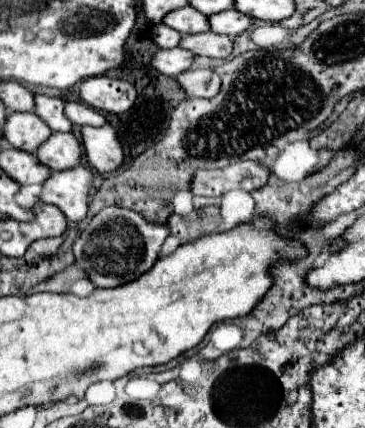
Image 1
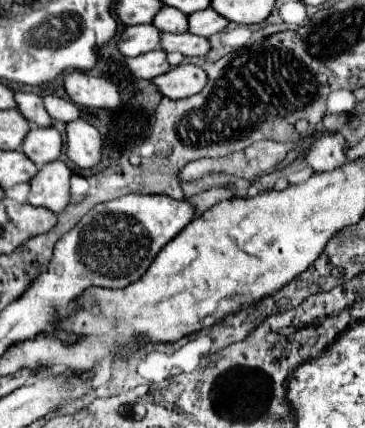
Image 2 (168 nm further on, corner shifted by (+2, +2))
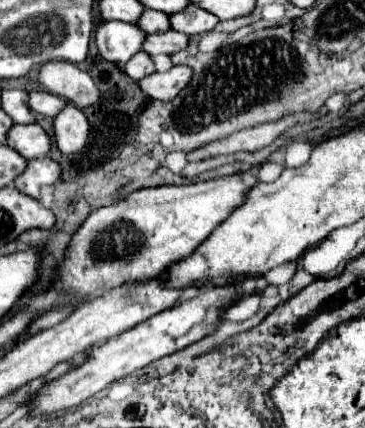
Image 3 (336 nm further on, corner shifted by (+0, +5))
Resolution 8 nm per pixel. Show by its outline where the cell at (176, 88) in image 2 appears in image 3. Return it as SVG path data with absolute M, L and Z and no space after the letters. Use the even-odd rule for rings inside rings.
M174 66L168 72L154 72L142 78L138 84L140 88L156 100L174 100L180 90L184 90L192 82L194 70L190 66Z

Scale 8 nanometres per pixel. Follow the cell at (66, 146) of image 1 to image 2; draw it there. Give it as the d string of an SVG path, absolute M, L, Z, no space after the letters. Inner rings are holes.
M30 127L22 141L22 151L36 165L46 165L60 157L62 137L54 127Z

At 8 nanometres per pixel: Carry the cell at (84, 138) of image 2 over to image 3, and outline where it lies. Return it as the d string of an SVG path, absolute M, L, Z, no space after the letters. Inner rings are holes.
M66 104L66 108L54 118L54 138L62 154L78 154L88 142L88 120L80 108Z

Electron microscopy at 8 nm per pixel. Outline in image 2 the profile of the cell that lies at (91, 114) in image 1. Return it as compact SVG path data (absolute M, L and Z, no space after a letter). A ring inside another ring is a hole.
M48 95L48 97L44 97L44 107L52 119L60 119L64 123L80 117L80 111L76 109L76 105L72 105L72 101L68 101L64 97Z

